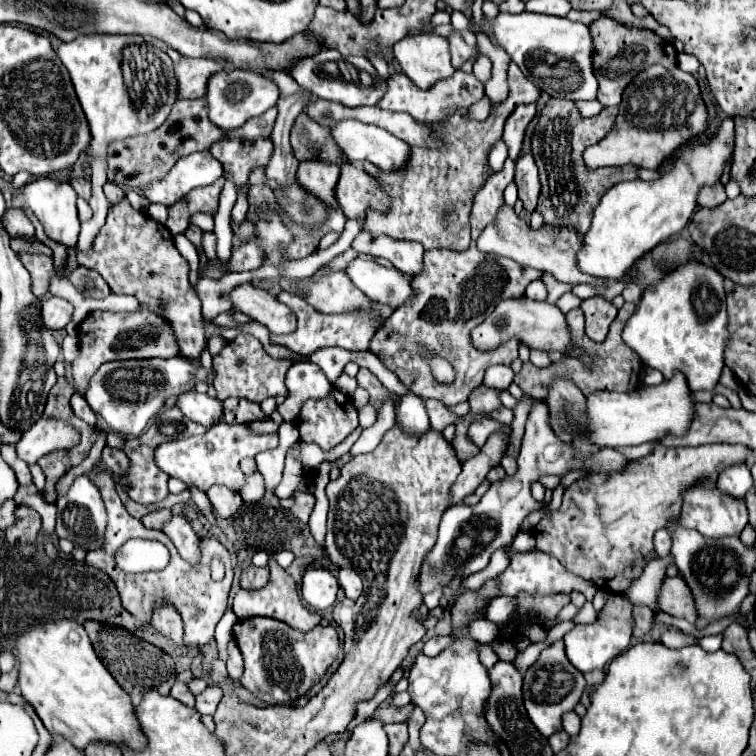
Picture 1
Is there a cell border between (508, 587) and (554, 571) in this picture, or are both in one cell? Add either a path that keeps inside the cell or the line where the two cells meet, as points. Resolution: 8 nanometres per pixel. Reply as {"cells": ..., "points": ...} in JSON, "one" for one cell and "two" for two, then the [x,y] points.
{"cells":"one","points":[[523,583]]}

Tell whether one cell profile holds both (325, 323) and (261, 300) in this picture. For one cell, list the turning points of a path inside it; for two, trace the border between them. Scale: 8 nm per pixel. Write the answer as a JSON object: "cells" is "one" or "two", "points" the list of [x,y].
{"cells":"two","points":[[271,333],[286,335],[296,331],[297,328],[296,313],[289,306],[280,302],[277,296]]}

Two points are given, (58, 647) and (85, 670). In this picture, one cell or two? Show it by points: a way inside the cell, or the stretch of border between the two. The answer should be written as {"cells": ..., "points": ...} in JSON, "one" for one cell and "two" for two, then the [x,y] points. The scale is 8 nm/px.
{"cells":"one","points":[[71,661]]}

